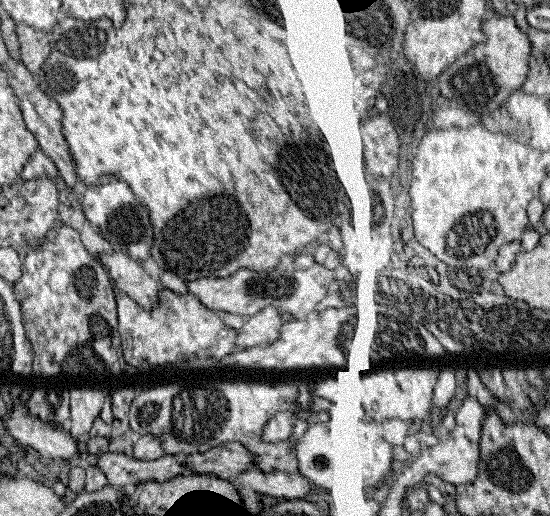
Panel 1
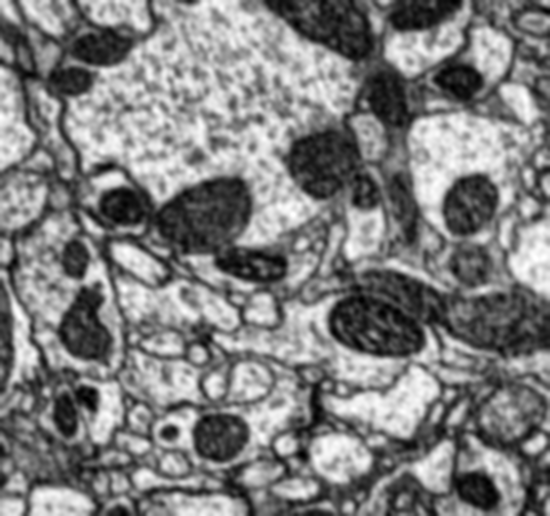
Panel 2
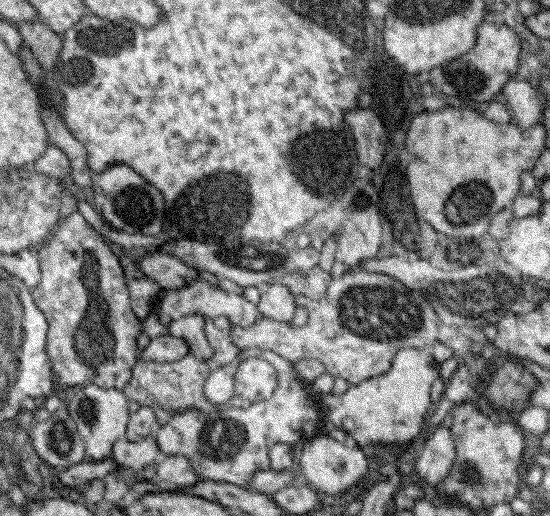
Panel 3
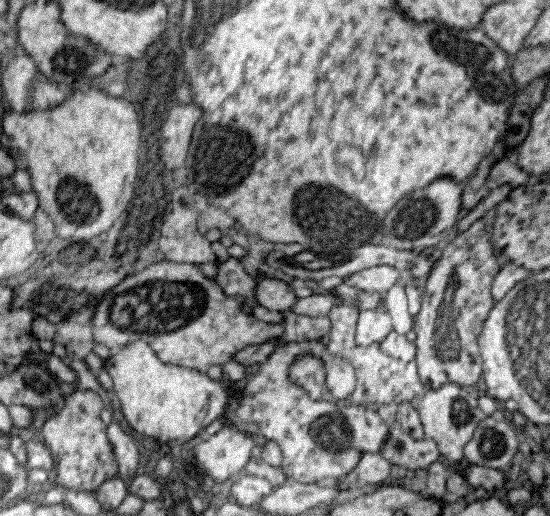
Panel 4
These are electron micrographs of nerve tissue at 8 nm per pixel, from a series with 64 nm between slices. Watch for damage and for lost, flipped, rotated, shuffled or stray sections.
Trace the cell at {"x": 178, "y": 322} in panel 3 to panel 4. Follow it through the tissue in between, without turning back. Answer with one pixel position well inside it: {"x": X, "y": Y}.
{"x": 373, "y": 326}

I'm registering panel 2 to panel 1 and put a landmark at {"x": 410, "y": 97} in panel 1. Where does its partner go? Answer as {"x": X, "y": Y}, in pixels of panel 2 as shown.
{"x": 388, "y": 94}

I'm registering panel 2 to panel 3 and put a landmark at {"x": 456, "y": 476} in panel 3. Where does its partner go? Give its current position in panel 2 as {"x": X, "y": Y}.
{"x": 458, "y": 489}

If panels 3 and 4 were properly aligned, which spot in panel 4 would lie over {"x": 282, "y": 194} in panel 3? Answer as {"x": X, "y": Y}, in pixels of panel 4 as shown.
{"x": 262, "y": 200}

